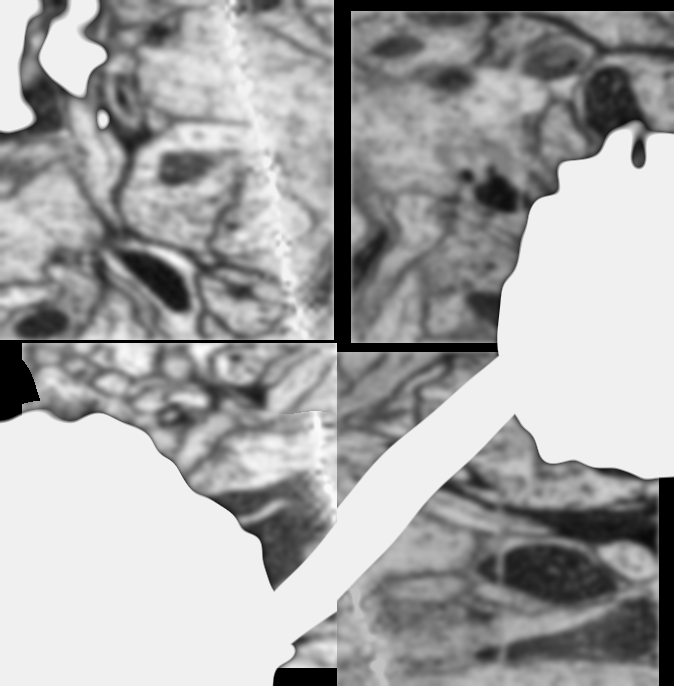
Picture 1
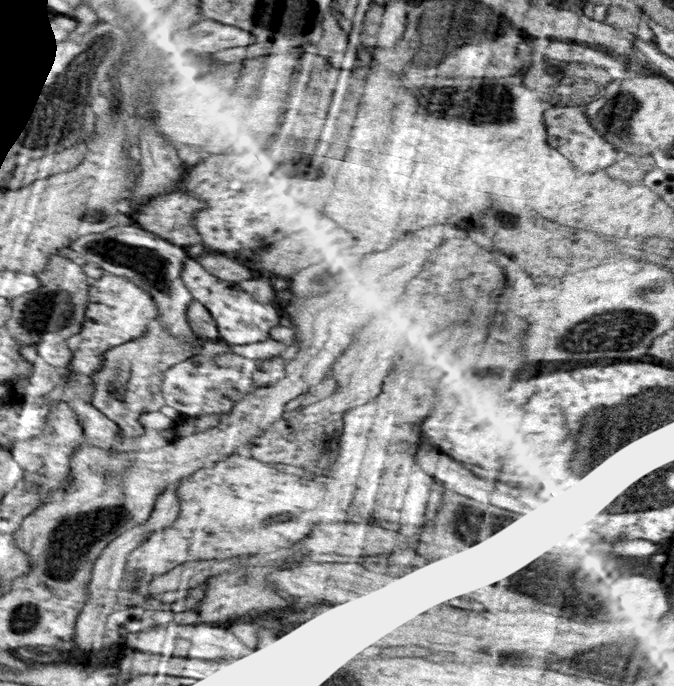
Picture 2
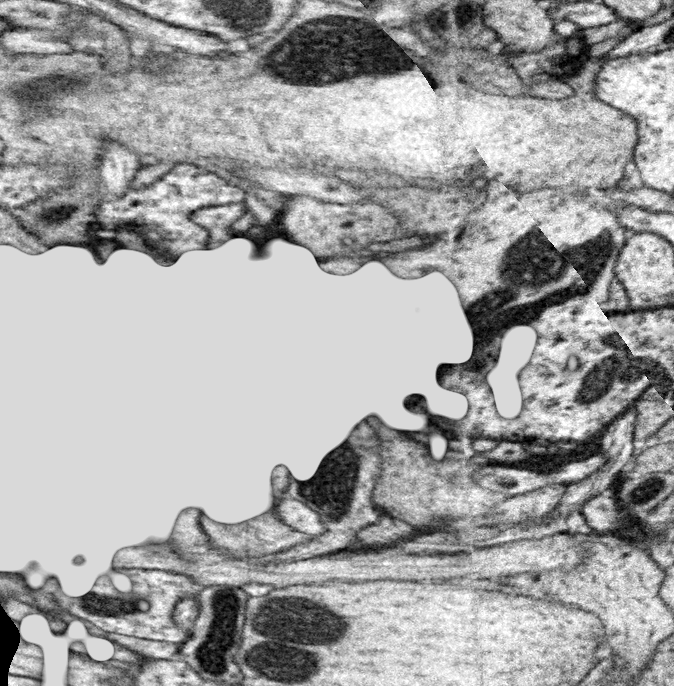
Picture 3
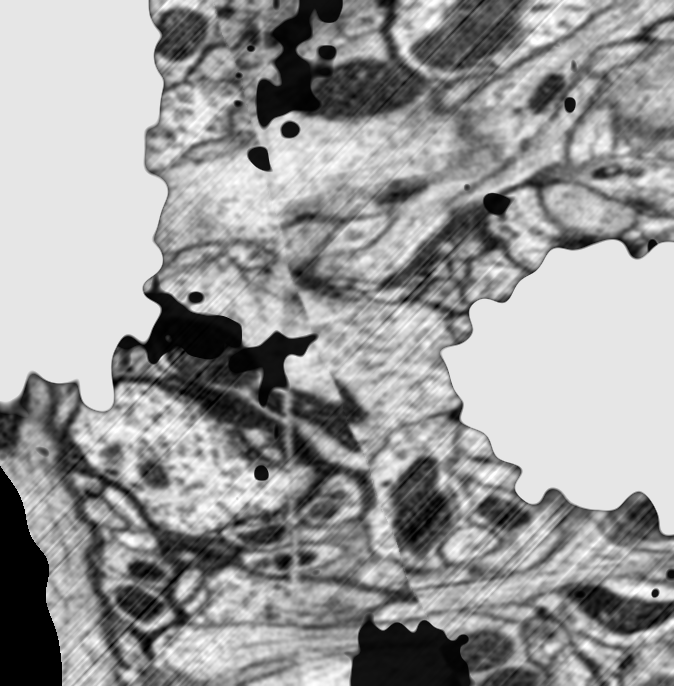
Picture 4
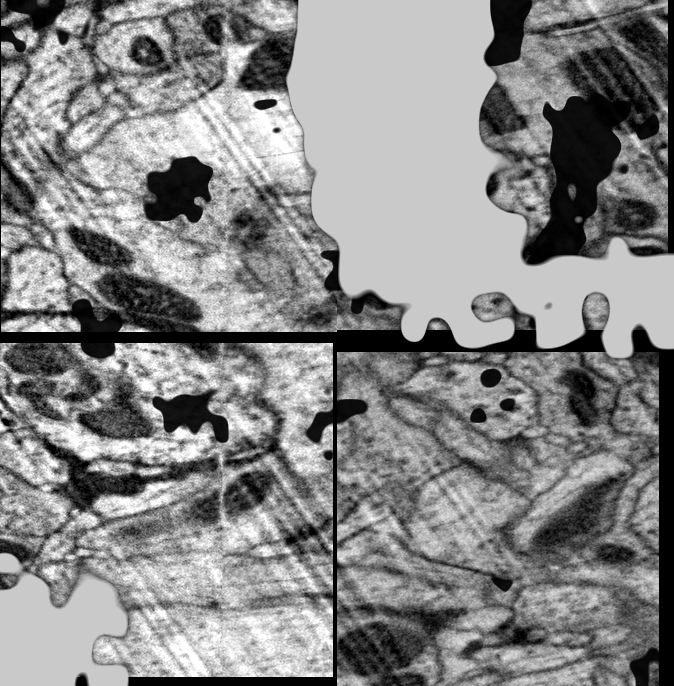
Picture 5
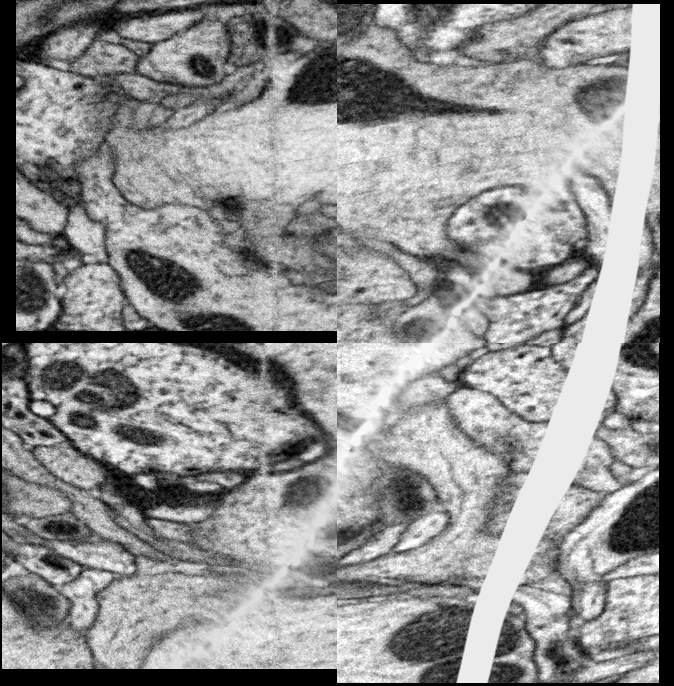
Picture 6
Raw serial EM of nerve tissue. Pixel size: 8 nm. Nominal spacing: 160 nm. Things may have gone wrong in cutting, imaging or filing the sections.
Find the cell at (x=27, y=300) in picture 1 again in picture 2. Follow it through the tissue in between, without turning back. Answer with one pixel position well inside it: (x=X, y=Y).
(x=3, y=284)

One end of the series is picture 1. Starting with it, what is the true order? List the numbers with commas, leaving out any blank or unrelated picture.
1, 2, 5, 6, 3, 4

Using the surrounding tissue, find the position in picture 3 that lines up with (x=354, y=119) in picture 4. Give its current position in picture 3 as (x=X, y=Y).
(x=348, y=77)

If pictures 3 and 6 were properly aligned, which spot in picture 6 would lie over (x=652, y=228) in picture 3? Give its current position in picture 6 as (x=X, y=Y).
(x=96, y=251)

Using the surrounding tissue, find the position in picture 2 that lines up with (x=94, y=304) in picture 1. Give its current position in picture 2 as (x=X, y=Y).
(x=97, y=305)

